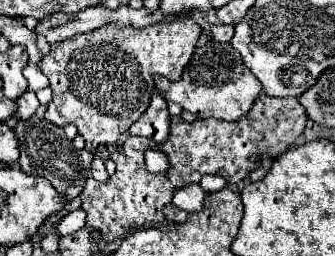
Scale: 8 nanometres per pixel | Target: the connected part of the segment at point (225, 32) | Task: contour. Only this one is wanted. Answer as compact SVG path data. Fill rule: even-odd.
M211 24L211 36L219 42L229 42L233 38L233 26L229 26L229 24Z

